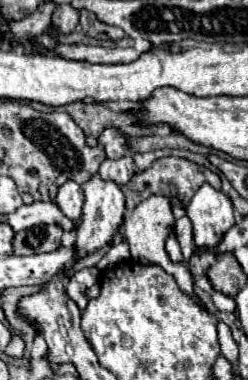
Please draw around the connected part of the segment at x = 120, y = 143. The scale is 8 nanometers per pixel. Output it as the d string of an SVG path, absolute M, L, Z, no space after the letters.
M107 127L107 129L101 133L99 141L105 143L105 153L107 153L109 159L119 159L119 157L123 157L123 155L129 153L127 137L121 135L121 133L119 133L117 129L113 129L113 127Z

